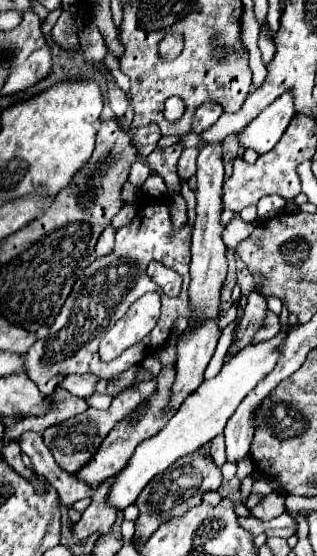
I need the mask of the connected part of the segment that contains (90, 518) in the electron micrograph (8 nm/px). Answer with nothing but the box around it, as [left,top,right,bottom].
[73,476,117,538]

